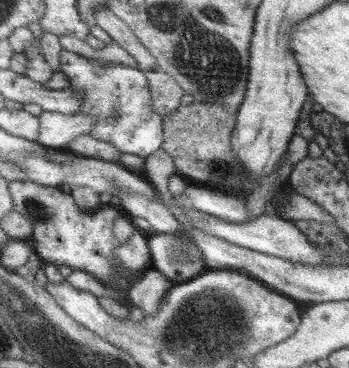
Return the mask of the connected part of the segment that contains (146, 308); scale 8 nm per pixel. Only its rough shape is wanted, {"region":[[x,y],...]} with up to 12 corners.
{"region":[[153,268],[127,291],[130,305],[155,316],[172,283]]}

